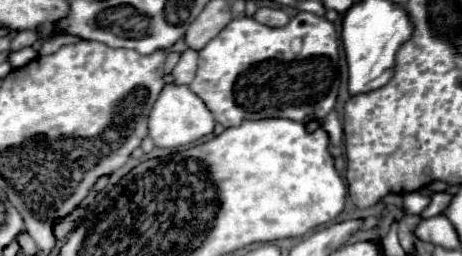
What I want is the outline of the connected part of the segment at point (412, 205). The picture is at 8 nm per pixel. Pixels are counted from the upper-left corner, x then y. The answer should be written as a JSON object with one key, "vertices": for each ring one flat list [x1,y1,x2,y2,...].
{"vertices":[[411,192,403,195,405,215,420,214,430,203,430,196,420,192]]}

